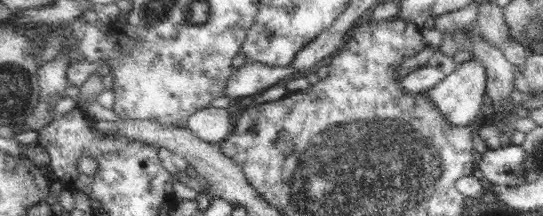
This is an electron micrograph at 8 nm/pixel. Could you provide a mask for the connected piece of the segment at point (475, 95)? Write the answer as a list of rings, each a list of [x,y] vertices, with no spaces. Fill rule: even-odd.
[[[475,56],[458,65],[439,84],[436,84],[425,95],[436,104],[442,118],[450,122],[452,126],[463,128],[473,123],[479,123],[483,113],[484,95],[487,93],[487,76],[485,67]]]

